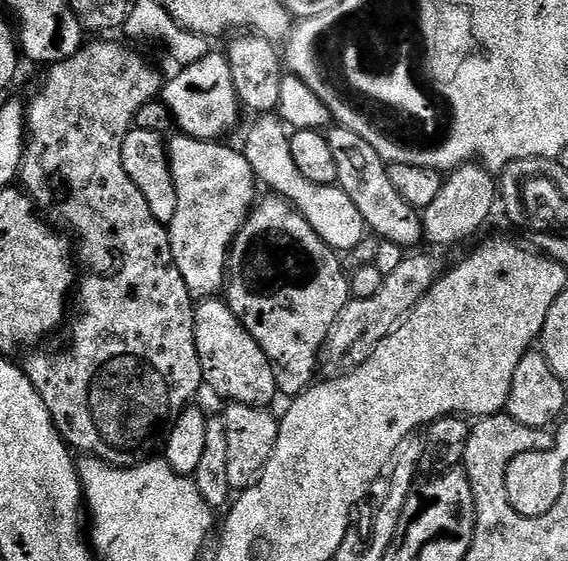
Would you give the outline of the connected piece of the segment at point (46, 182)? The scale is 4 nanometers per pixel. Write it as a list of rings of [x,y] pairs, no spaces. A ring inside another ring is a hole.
[[[97,37],[97,39],[92,43],[92,41],[86,42],[84,46],[82,46],[81,51],[75,55],[75,57],[71,57],[70,59],[65,59],[62,63],[52,64],[48,68],[49,71],[45,75],[45,80],[41,83],[41,88],[38,89],[37,92],[33,95],[33,100],[28,100],[27,110],[25,112],[25,125],[27,128],[27,146],[25,149],[25,158],[21,160],[21,174],[19,176],[20,184],[23,186],[25,182],[31,181],[33,185],[37,185],[37,187],[41,187],[41,189],[49,189],[53,183],[65,183],[66,188],[71,193],[71,203],[65,207],[65,216],[60,219],[62,224],[65,224],[70,227],[71,230],[77,234],[78,243],[75,243],[75,251],[79,256],[79,263],[85,266],[85,280],[80,280],[79,283],[79,291],[81,287],[81,311],[85,315],[81,315],[77,320],[73,323],[73,347],[69,347],[66,351],[41,351],[45,349],[37,349],[32,352],[33,355],[30,357],[26,363],[23,363],[23,370],[25,376],[30,379],[30,381],[35,385],[35,389],[39,393],[39,397],[43,397],[43,401],[47,405],[47,409],[50,413],[53,414],[53,420],[55,421],[55,425],[57,426],[57,432],[61,434],[61,438],[65,440],[66,443],[69,444],[70,448],[74,452],[80,453],[85,457],[92,457],[95,459],[102,459],[104,463],[109,463],[112,467],[137,467],[141,463],[147,463],[150,459],[154,458],[156,449],[164,448],[165,443],[169,439],[170,433],[175,429],[175,425],[177,424],[178,419],[181,418],[182,415],[185,414],[187,408],[194,402],[193,399],[197,395],[197,390],[202,390],[203,380],[201,378],[201,366],[199,365],[199,353],[195,349],[195,321],[193,320],[193,308],[195,306],[195,297],[190,293],[187,289],[187,285],[183,281],[183,273],[179,273],[179,269],[175,265],[175,261],[173,260],[173,254],[171,253],[171,241],[169,240],[169,233],[166,227],[166,224],[161,223],[156,217],[155,213],[151,213],[151,205],[147,205],[147,201],[143,201],[143,193],[139,193],[139,189],[135,189],[135,181],[131,181],[131,177],[127,177],[127,169],[123,169],[123,141],[127,141],[127,133],[132,131],[135,123],[134,120],[137,118],[137,114],[139,113],[139,109],[143,109],[143,105],[147,105],[148,103],[154,102],[162,94],[163,91],[163,78],[161,79],[161,75],[156,71],[155,68],[152,67],[151,64],[148,63],[147,60],[144,59],[143,56],[140,55],[137,51],[132,51],[131,48],[128,47],[130,44],[128,42],[125,43],[116,43],[113,40],[113,37]]]

